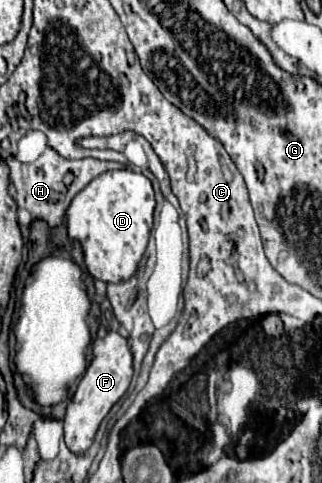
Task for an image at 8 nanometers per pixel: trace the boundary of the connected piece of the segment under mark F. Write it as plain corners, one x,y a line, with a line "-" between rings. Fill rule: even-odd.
112,330
104,338
94,340
92,350
94,350
94,360
90,362
88,370
84,372
84,376
78,384
78,390
72,396
72,400
66,408
66,416
64,416
64,440
66,440
66,446
74,454
82,454
90,448
100,422
106,418
110,408
126,394
132,374
134,374
134,368
132,368
134,356
128,346
128,340
120,332

